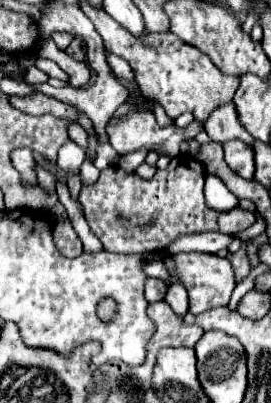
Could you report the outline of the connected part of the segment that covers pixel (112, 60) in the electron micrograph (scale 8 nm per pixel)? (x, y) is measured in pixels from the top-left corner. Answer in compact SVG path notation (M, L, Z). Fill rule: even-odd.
M107 52L107 60L115 76L126 79L129 83L138 88L131 67L125 60L109 52Z

